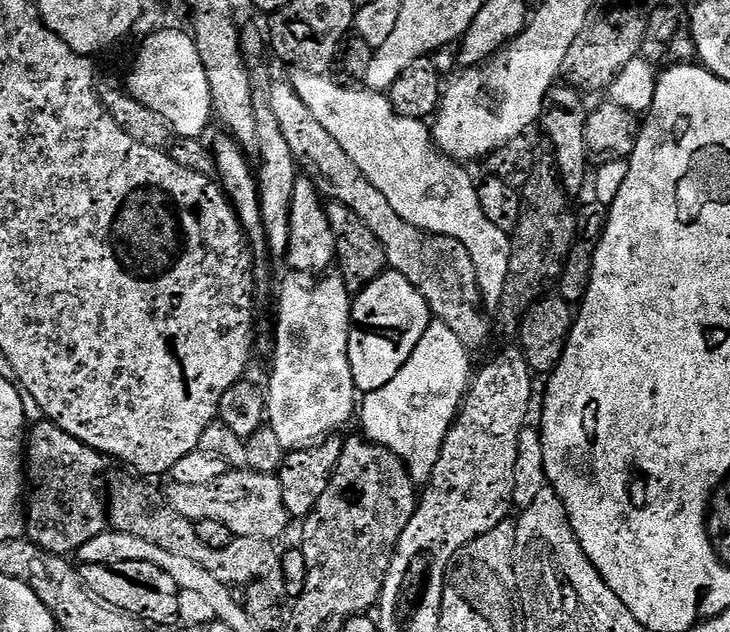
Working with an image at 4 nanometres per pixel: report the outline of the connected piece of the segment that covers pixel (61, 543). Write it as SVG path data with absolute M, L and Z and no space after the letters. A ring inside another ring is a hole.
M47 418L31 428L26 436L26 536L42 550L67 557L106 530L100 475L109 461Z

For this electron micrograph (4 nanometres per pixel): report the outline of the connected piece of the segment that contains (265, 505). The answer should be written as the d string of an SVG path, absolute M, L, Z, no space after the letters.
M227 470L213 481L200 486L169 483L166 495L170 503L192 521L209 520L222 522L232 531L233 537L262 538L279 541L279 536L288 528L290 513L279 479L275 475L253 472L251 470Z

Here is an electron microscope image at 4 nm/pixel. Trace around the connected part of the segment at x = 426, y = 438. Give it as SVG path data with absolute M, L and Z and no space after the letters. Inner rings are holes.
M434 322L422 334L422 342L410 354L406 366L382 390L367 393L363 397L358 408L358 421L364 427L363 435L383 448L389 448L401 462L408 467L412 475L412 483L424 486L432 479L432 471L440 457L440 448L448 437L448 429L452 427L470 387L470 372L468 376L469 349L464 347L463 342L450 330L448 324Z

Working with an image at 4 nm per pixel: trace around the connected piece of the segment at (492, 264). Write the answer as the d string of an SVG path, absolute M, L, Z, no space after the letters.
M295 71L294 78L291 77L290 83L302 102L305 102L307 109L310 110L314 118L318 119L323 127L330 133L330 138L334 138L338 142L338 146L342 146L342 150L346 150L346 154L350 154L350 162L354 162L354 166L358 166L358 170L362 170L362 174L366 174L366 178L370 182L374 182L374 186L378 186L378 190L386 197L386 202L390 202L390 206L394 206L394 211L402 214L402 218L406 218L406 222L410 222L410 226L418 226L424 232L433 232L439 236L449 236L458 242L462 242L462 246L466 246L466 250L470 250L470 258L474 258L474 270L478 274L478 286L480 287L480 299L483 307L488 310L499 309L502 302L502 294L506 290L506 274L510 270L510 258L512 257L512 241L509 233L498 230L498 226L494 226L494 222L490 222L490 218L486 218L486 214L482 214L482 206L478 202L477 181L472 181L472 176L467 172L463 163L457 162L451 156L444 155L439 148L436 147L436 141L432 138L432 129L425 121L415 120L414 118L402 118L402 114L398 114L394 110L394 106L389 102L387 95L374 92L364 88L355 88L352 86L342 85L335 81L333 77L317 72L301 72Z

